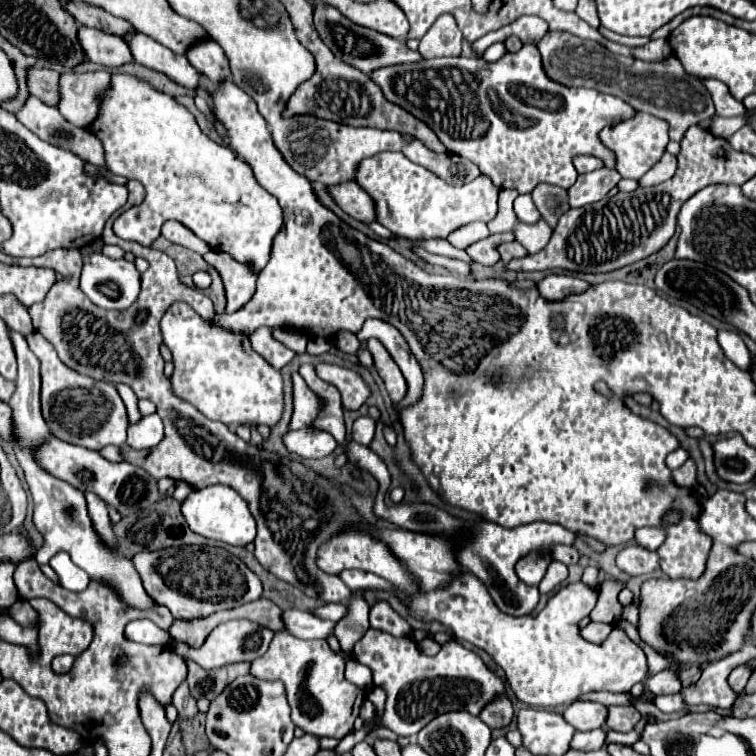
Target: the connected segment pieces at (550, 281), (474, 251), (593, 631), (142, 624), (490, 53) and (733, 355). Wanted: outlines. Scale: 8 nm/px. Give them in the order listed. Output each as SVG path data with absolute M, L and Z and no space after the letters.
M549 274L547 278L543 278L537 284L537 290L545 300L561 300L569 294L585 292L587 288L589 288L589 284L585 280L573 278L567 274Z
M505 232L505 234L493 234L481 242L475 242L473 246L467 248L467 254L479 262L479 264L485 264L485 266L493 266L495 262L499 262L499 252L497 252L497 246L503 244L503 242L513 242L515 240L515 234L513 232Z
M591 622L589 626L581 628L581 636L587 640L587 642L593 642L593 644L601 644L609 632L613 630L611 624L603 624L603 622Z
M133 620L125 628L125 638L139 644L169 644L169 632L157 628L151 620Z
M497 42L497 44L493 44L493 46L489 46L489 48L485 50L485 54L483 54L483 60L487 60L487 62L495 62L495 60L503 58L505 54L507 54L505 42Z
M719 330L717 342L719 342L719 346L723 348L725 356L727 356L733 364L737 364L737 366L743 368L743 370L747 370L747 368L751 366L751 354L749 354L745 342L741 340L741 336L739 336L737 332Z

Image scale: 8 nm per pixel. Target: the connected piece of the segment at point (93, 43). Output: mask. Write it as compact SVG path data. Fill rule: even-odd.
M79 26L77 38L81 42L81 48L85 50L85 58L95 64L115 68L133 60L129 46L123 42L123 38L115 34L105 34L89 26Z

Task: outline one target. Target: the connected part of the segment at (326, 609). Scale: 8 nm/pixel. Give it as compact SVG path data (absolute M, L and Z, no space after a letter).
M325 604L321 608L317 608L313 614L317 614L319 618L325 618L325 620L333 620L333 622L339 622L341 618L347 616L347 606L345 604Z

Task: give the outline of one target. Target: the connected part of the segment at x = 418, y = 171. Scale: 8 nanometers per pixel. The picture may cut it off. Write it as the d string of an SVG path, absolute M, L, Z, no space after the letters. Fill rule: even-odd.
M381 152L365 158L357 166L355 182L373 198L377 222L393 234L411 240L447 238L453 230L465 224L489 222L497 216L499 188L493 186L487 176L479 176L463 186L451 186L427 168L413 164L401 152Z

